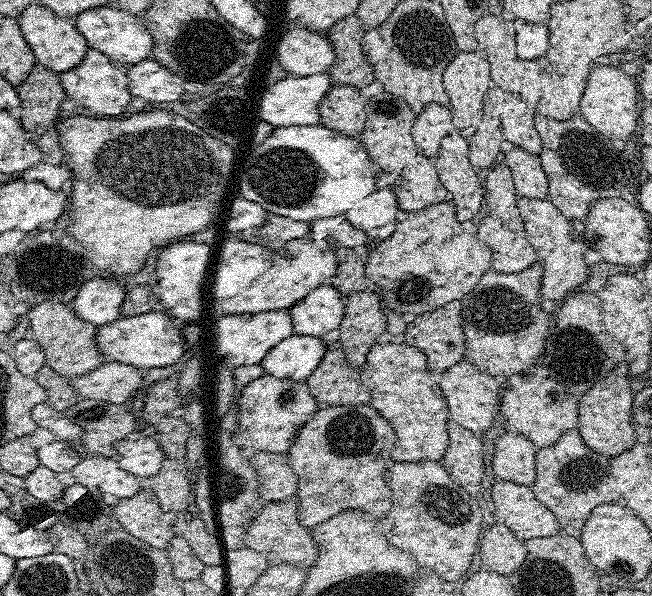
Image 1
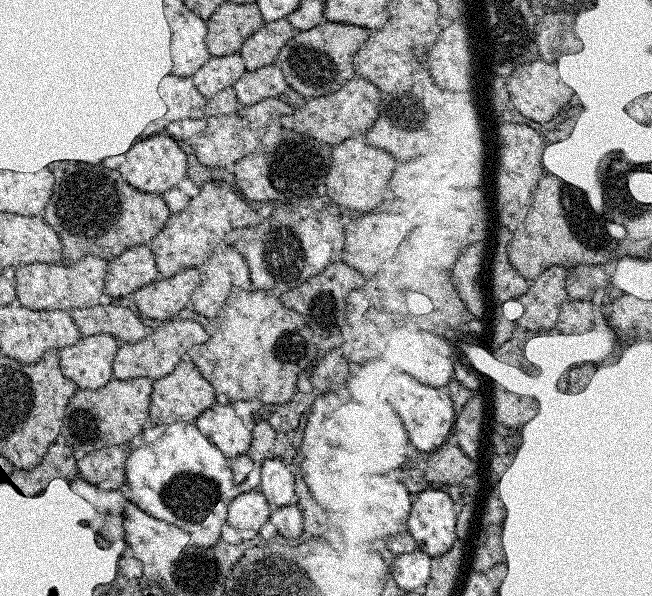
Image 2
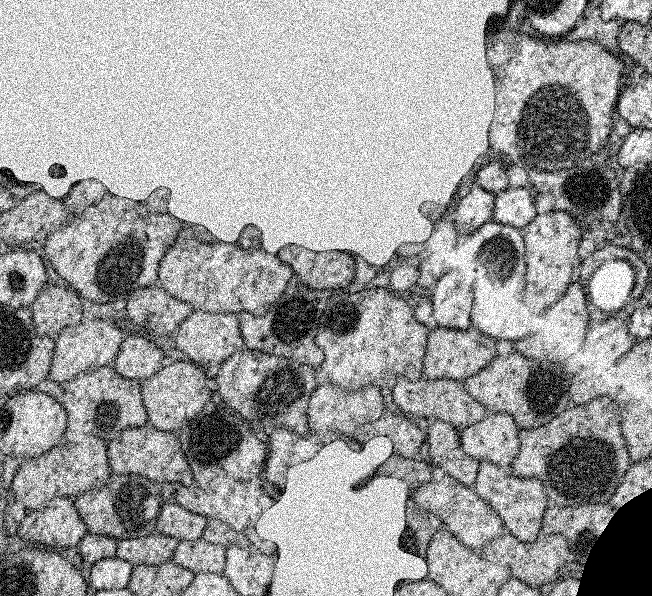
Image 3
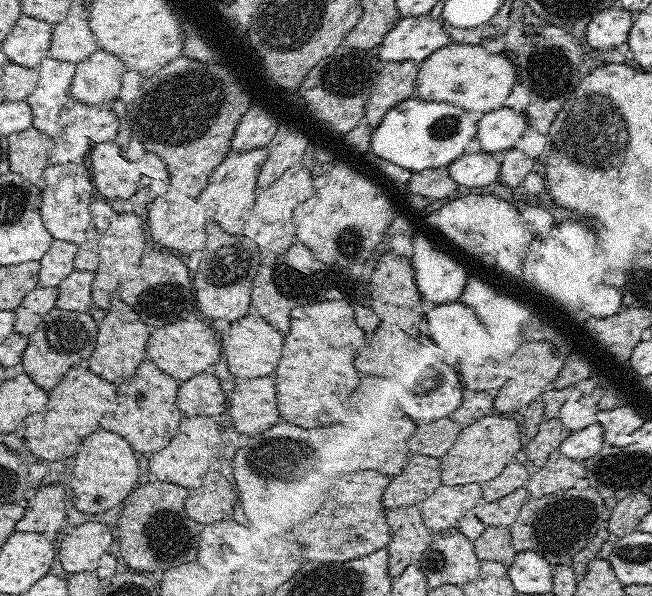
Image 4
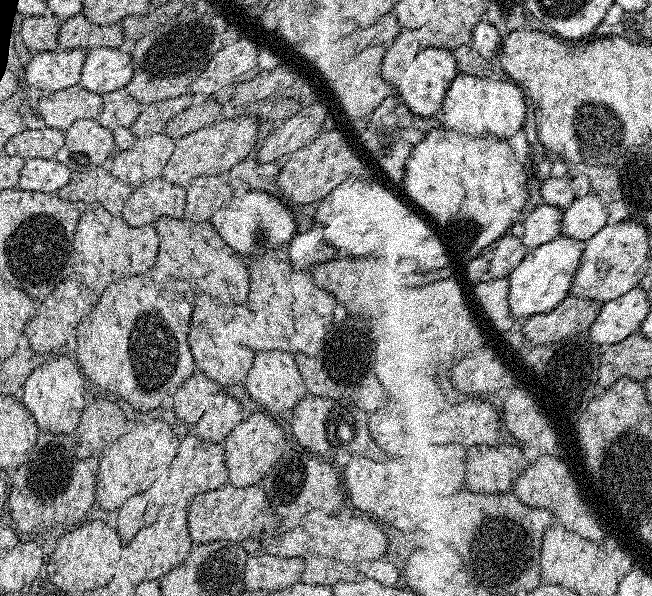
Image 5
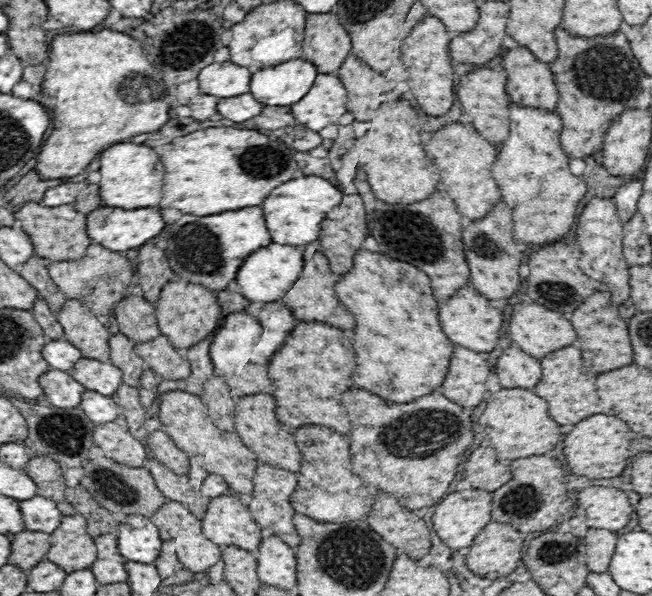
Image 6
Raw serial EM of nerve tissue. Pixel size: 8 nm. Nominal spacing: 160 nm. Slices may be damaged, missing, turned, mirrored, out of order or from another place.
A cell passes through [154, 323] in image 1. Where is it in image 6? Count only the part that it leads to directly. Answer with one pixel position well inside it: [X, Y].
[124, 230]

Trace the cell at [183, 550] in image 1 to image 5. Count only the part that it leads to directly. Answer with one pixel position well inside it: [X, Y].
[154, 116]

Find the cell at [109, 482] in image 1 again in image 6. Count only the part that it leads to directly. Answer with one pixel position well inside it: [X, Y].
[99, 408]

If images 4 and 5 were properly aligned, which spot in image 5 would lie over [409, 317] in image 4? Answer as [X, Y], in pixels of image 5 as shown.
[353, 268]

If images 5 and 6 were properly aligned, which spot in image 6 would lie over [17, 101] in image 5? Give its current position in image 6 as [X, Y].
[190, 592]

